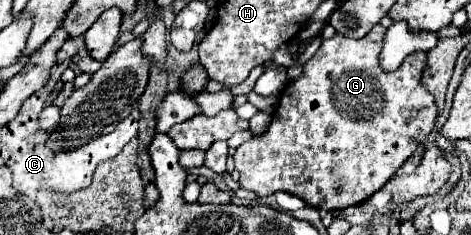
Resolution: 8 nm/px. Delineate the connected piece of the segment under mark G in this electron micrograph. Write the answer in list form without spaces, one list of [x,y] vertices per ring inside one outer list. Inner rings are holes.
[[[375,25],[363,39],[335,35],[321,43],[319,51],[303,65],[301,77],[283,89],[269,129],[237,147],[233,159],[241,173],[239,183],[243,189],[255,191],[261,197],[285,191],[301,197],[311,207],[337,211],[363,203],[415,153],[417,145],[433,131],[439,115],[435,97],[421,81],[427,67],[427,51],[407,55],[397,71],[387,73],[379,65],[385,31],[385,27]]]

